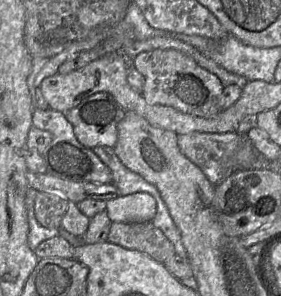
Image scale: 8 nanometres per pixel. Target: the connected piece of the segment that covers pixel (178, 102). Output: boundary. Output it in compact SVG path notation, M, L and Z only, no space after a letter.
M155 49L136 54L132 65L144 77L141 95L149 104L171 106L198 117L212 117L219 113L224 85L215 74L199 66L196 61L174 49Z

